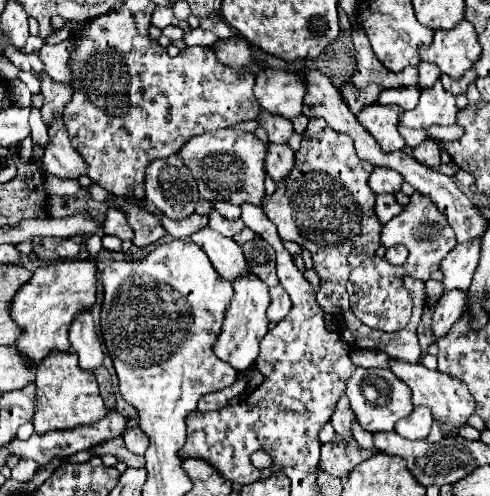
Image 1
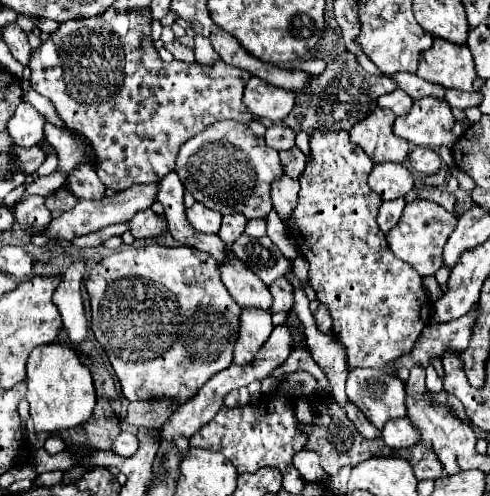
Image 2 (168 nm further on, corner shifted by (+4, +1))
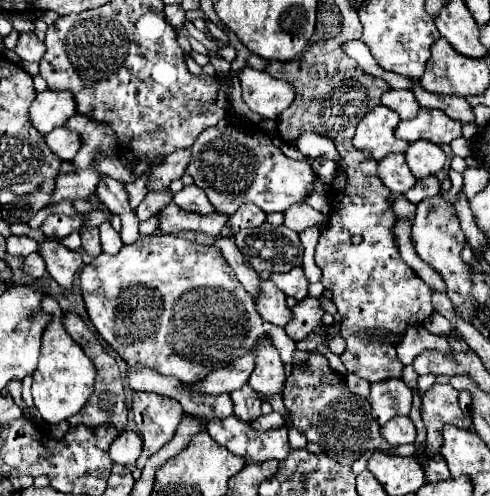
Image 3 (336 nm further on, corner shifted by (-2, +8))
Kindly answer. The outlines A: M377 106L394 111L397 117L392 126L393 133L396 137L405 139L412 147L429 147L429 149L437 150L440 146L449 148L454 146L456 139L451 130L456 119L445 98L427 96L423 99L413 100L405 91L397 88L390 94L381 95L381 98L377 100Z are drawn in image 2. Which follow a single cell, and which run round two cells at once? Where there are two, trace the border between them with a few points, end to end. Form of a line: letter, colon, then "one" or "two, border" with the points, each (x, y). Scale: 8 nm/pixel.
A: two, border (414, 100), (405, 114), (397, 116)

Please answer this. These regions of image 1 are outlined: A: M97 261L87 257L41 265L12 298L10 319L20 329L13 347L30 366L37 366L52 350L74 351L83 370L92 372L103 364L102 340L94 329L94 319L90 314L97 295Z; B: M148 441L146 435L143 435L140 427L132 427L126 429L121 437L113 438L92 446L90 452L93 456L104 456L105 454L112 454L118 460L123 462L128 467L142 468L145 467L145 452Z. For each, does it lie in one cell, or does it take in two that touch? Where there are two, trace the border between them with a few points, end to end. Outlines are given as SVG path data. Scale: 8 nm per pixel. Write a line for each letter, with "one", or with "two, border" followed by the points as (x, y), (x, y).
A: two, border (89, 309), (82, 308), (69, 323), (67, 334), (71, 350)
B: two, border (120, 437), (127, 449), (134, 454), (143, 456)

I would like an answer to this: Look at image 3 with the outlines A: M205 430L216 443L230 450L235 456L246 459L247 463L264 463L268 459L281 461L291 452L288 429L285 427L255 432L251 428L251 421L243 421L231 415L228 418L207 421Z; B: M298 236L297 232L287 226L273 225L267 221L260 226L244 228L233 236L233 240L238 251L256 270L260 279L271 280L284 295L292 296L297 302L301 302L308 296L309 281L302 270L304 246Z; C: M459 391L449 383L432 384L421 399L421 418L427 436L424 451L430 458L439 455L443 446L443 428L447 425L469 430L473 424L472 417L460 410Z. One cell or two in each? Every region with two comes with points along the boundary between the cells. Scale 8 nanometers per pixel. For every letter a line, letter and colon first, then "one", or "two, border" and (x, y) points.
A: one
B: two, border (301, 267), (296, 266), (284, 272), (275, 272), (269, 278)
C: one

